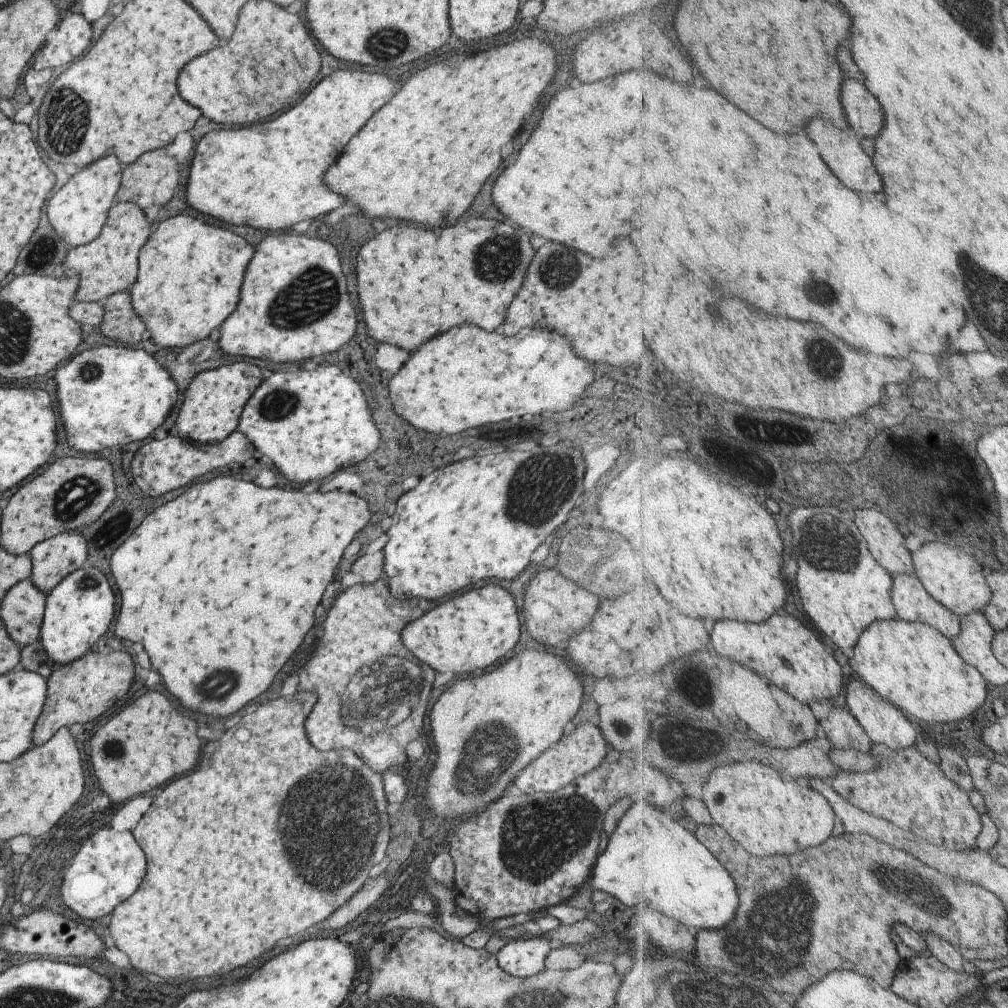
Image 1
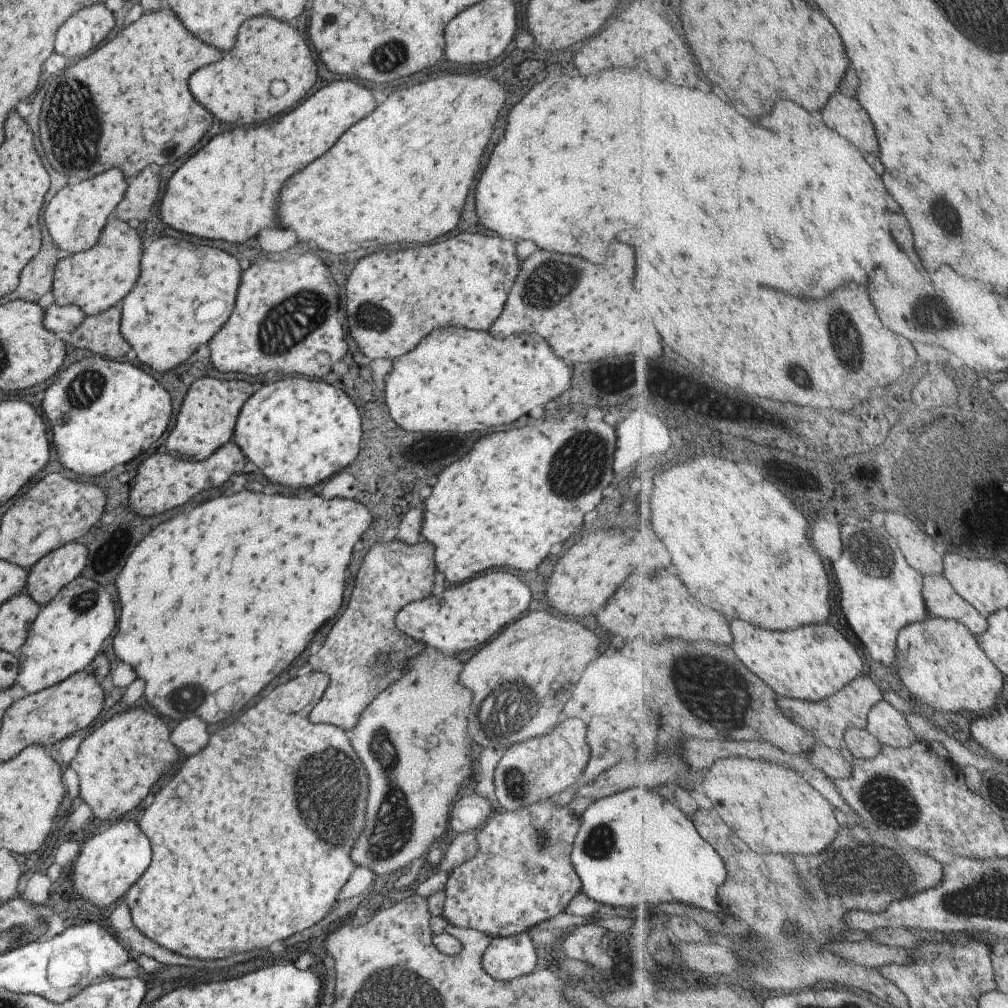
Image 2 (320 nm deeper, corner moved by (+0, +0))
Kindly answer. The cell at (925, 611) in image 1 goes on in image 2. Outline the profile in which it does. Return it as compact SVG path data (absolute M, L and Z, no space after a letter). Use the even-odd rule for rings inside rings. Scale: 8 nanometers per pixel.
M943 575L923 576L923 594L933 608L933 616L955 618L961 620L965 626L973 628L977 634L985 634L989 630L988 618L979 614L965 598L959 596L953 584Z

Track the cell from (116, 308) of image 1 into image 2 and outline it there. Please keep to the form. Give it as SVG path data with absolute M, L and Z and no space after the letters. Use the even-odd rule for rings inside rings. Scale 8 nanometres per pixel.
M109 308L103 314L86 316L64 340L73 348L87 348L100 357L119 360L129 350L129 344L119 336L119 314L117 308Z

